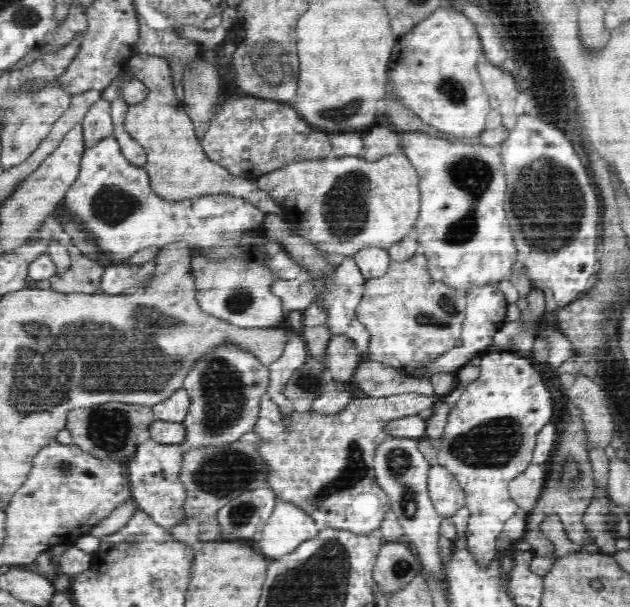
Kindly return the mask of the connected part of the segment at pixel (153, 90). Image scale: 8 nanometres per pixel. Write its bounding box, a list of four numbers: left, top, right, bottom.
[123,53,288,220]

